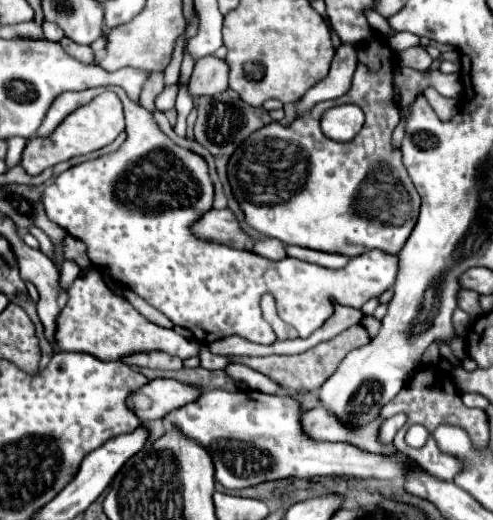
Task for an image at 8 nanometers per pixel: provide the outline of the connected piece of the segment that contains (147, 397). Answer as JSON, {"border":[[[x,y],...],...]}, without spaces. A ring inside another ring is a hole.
{"border":[[[153,379],[141,391],[135,391],[127,405],[141,421],[163,419],[167,413],[197,401],[201,389],[197,385],[185,385],[175,379]]]}

